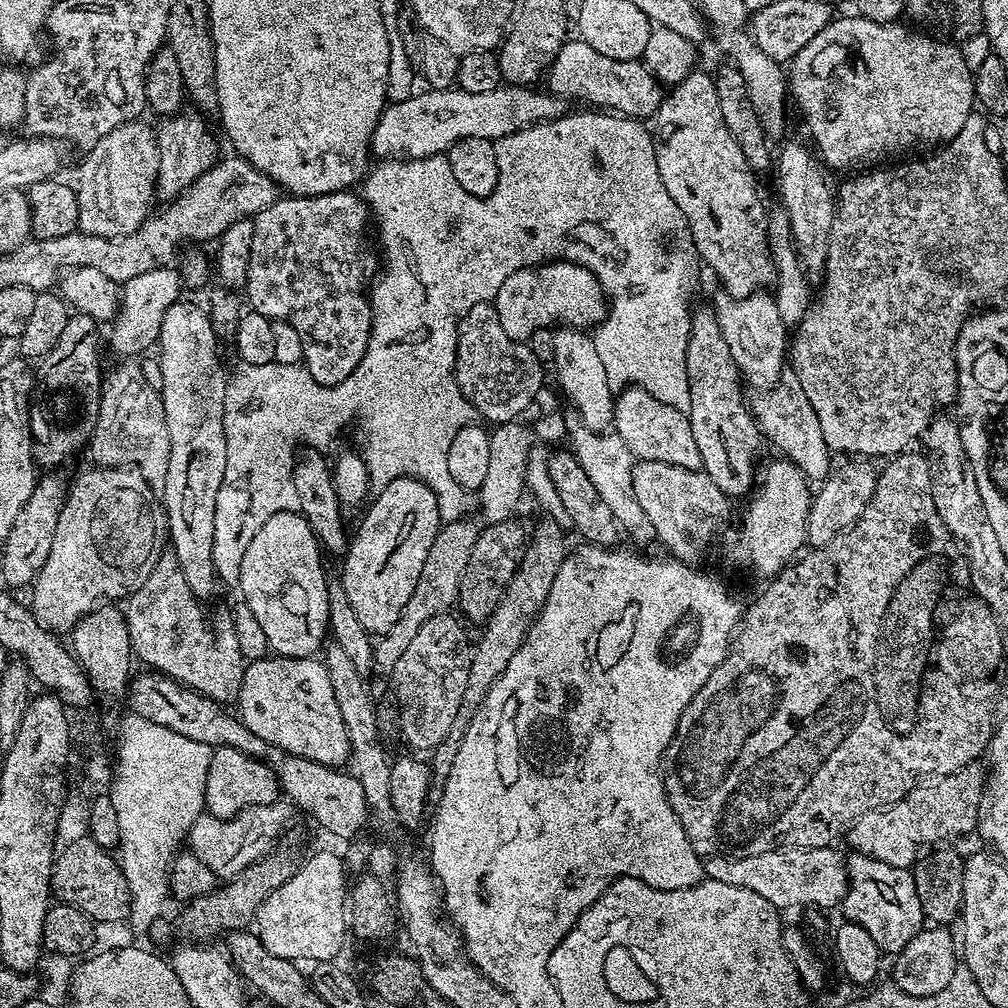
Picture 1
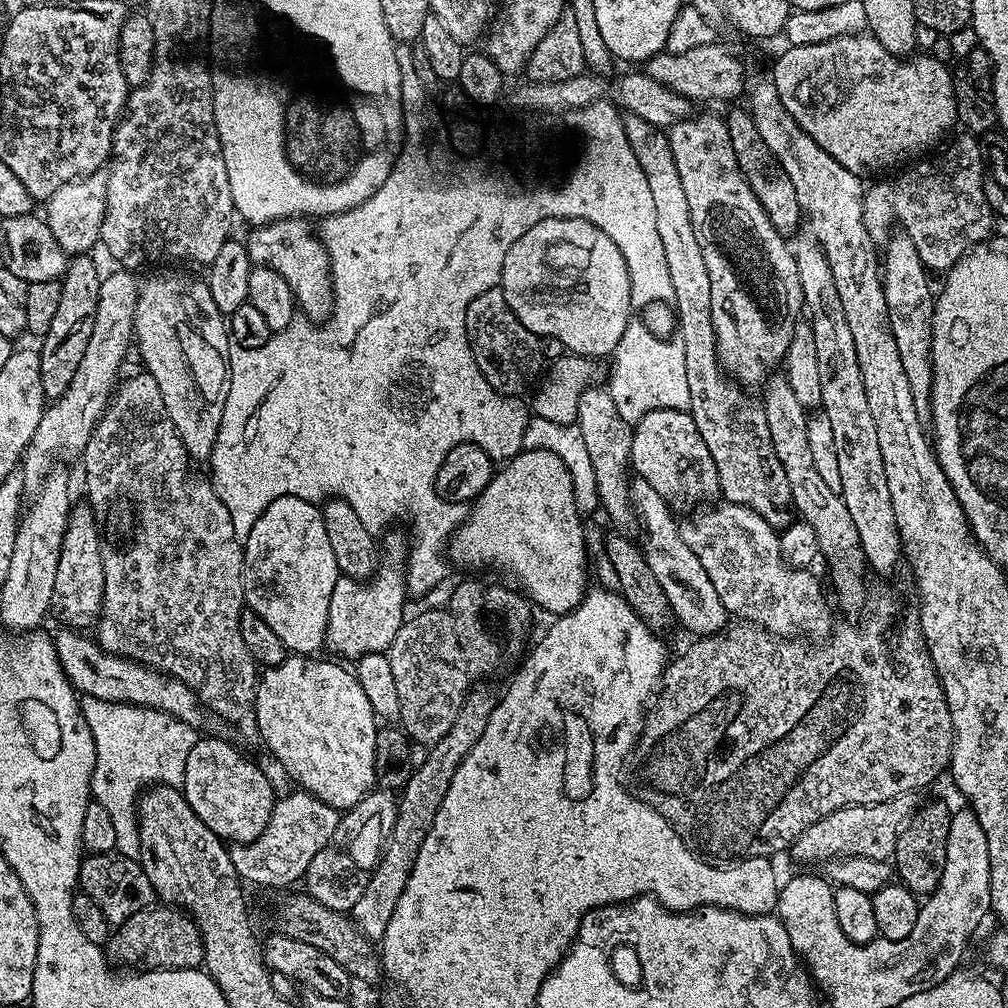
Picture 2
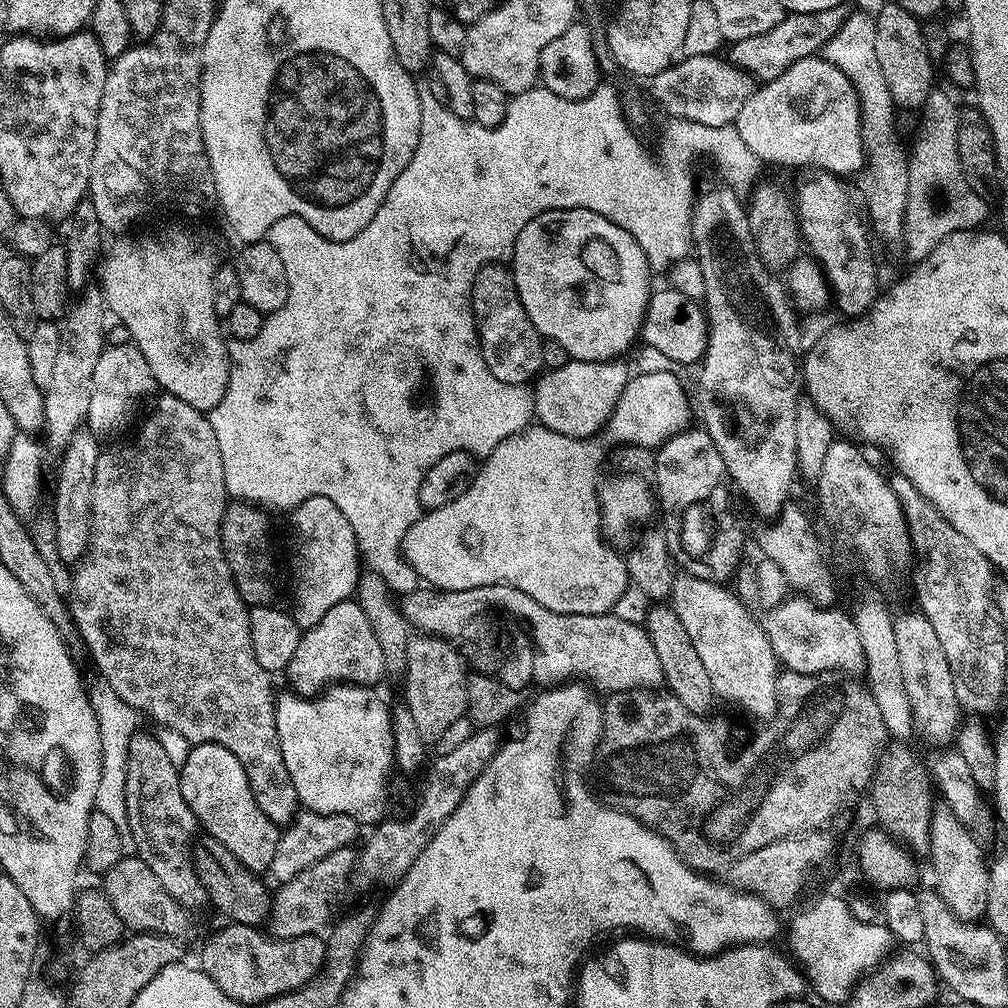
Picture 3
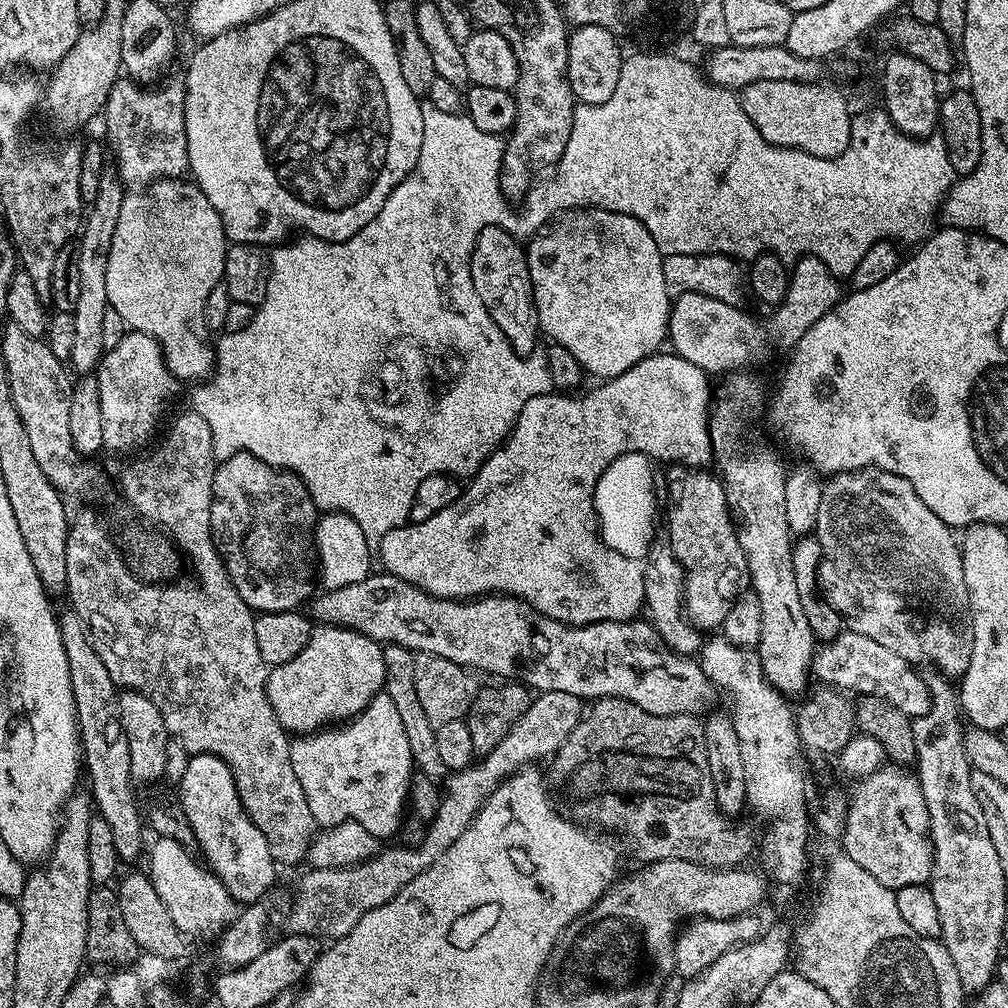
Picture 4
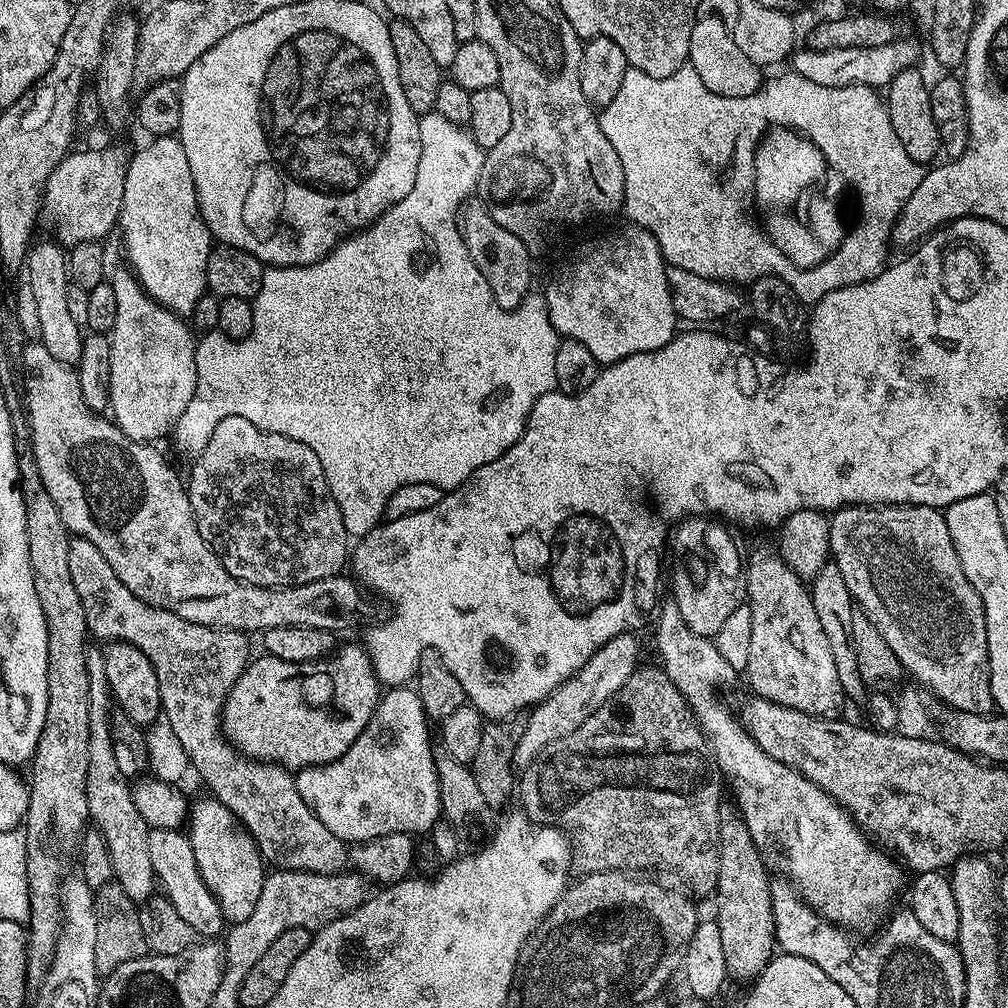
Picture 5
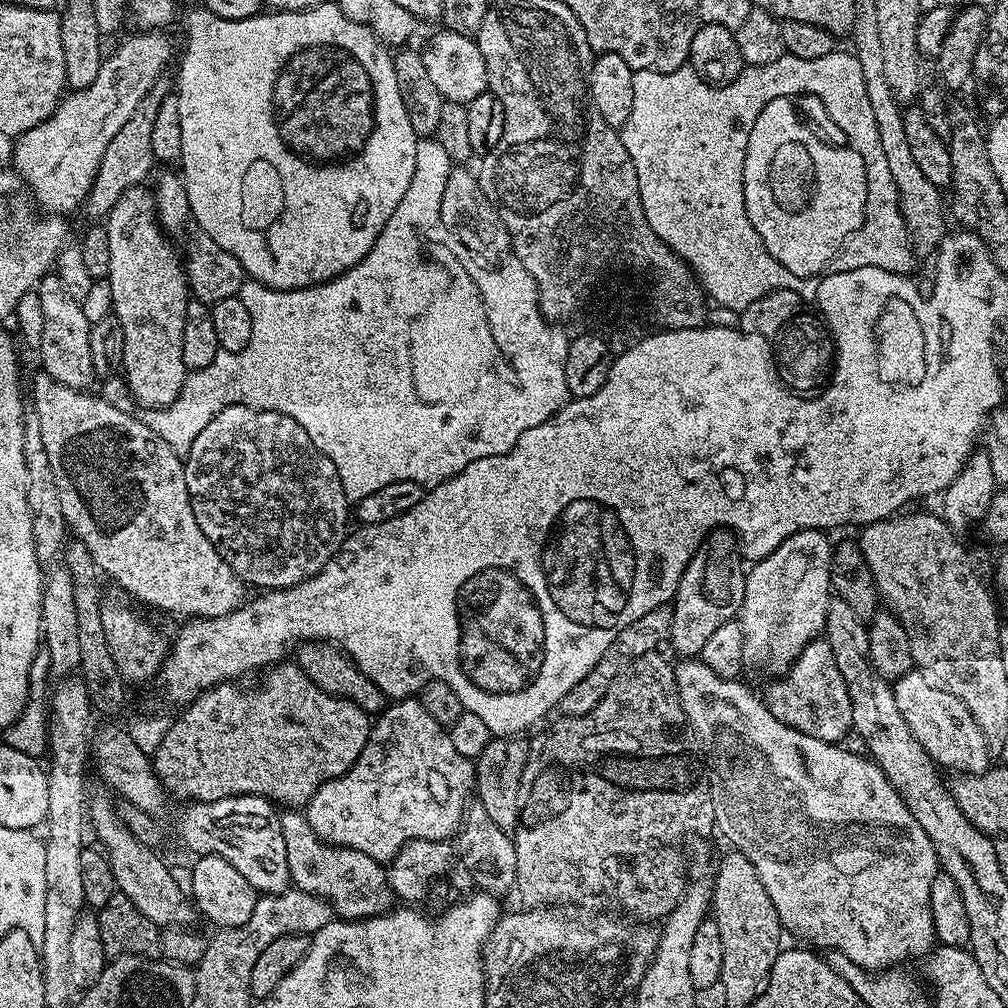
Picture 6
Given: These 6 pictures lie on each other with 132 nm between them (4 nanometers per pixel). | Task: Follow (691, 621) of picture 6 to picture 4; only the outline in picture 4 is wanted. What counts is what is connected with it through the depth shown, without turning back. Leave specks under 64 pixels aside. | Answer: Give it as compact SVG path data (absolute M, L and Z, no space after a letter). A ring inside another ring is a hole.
M677 463L668 472L668 496L672 499L672 509L668 512L668 540L673 554L680 560L685 570L684 602L686 615L697 629L719 629L724 623L730 606L742 591L740 579L745 579L748 571L748 560L744 557L742 546L736 537L736 525L728 513L724 481L715 471L704 468L689 468L687 464Z

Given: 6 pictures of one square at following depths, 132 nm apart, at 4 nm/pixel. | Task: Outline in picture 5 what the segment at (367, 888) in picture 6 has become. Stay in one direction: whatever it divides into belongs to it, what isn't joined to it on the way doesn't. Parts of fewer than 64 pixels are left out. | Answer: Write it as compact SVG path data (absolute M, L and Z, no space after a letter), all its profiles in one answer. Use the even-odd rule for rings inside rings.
M72 536L70 539L70 578L74 578L74 590L78 590L78 598L82 598L82 610L86 614L86 626L93 637L103 642L123 642L133 644L146 658L150 658L150 666L154 666L154 674L158 676L160 706L163 719L170 722L178 742L182 742L182 750L186 750L189 765L204 779L211 795L222 806L231 810L237 820L248 829L255 840L257 848L265 861L274 863L281 869L290 872L343 872L346 868L346 844L339 840L310 810L306 802L302 802L302 794L298 794L295 775L283 764L269 764L267 760L252 760L236 751L224 739L224 730L220 722L220 710L234 686L234 682L244 673L244 667L250 662L248 656L249 637L242 632L231 632L228 628L211 628L190 622L186 618L178 618L170 610L162 610L142 602L126 586L122 586L122 578L110 570L110 562L102 558L99 550L86 538Z

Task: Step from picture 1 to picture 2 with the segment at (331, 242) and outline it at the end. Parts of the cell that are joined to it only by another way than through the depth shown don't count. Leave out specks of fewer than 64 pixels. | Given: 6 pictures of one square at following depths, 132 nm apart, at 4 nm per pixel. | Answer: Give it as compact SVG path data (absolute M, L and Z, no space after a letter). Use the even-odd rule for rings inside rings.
M285 216L282 220L271 220L269 224L262 224L251 229L252 233L246 236L248 253L253 265L270 270L278 270L282 278L286 278L287 285L296 296L299 311L313 322L323 322L332 315L332 277L328 263L328 251L324 249L317 229L311 219L302 216Z

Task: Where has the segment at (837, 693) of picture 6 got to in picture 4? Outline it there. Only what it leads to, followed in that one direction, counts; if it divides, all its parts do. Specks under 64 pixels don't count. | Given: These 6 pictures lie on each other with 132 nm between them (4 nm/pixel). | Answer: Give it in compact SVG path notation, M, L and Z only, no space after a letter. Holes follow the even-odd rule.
M736 370L731 374L725 375L724 380L714 392L714 399L710 405L710 417L708 420L708 432L712 435L712 454L714 457L715 467L718 469L719 475L724 481L724 489L726 490L726 502L728 503L728 513L732 515L732 523L736 525L736 537L738 542L742 546L744 551L744 557L748 560L748 571L747 575L752 576L752 584L750 584L751 589L756 591L758 594L758 600L762 602L762 638L760 639L758 645L758 651L760 654L760 661L762 662L762 670L766 674L768 681L776 687L779 692L783 692L785 697L793 698L804 687L807 689L808 676L810 680L810 669L812 667L812 657L818 647L818 641L815 636L813 636L810 630L810 622L806 622L806 614L802 614L802 598L798 598L798 586L794 582L794 562L792 561L792 545L794 543L794 537L792 531L790 530L790 522L786 522L786 467L780 461L780 456L771 448L768 444L755 444L756 432L752 427L755 426L759 420L766 412L766 392L764 396L764 384L756 376L751 376L751 371L748 370Z

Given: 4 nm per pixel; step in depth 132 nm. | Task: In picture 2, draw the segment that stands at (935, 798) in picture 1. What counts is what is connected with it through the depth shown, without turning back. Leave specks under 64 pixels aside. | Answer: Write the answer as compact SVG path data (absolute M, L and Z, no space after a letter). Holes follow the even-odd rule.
M915 795L896 796L877 804L851 804L845 808L826 814L818 822L808 827L807 832L796 839L790 849L790 855L796 860L805 860L808 864L835 860L842 856L861 856L875 860L891 861L896 854L896 843L900 830L906 821L917 811Z

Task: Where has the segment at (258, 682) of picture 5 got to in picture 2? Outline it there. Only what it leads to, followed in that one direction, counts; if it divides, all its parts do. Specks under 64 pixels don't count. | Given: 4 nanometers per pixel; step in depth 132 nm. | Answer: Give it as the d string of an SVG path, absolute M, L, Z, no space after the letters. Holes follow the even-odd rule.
M392 564L386 565L385 568L384 565L377 567L375 576L367 582L341 576L334 586L334 594L330 594L330 610L324 639L327 651L337 652L332 653L337 657L352 656L351 658L375 652L387 653L406 619L404 600L406 601L404 573Z

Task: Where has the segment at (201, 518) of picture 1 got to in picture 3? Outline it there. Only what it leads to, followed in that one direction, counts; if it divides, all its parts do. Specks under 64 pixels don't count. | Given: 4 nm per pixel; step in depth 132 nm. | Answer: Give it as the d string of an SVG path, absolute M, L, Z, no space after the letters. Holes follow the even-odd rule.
M164 228L161 232L156 232L153 236L132 236L133 234L124 234L119 237L120 240L112 249L107 252L102 260L102 267L98 272L99 287L104 293L104 303L107 311L116 315L115 319L119 323L124 324L132 335L131 343L135 344L138 350L142 350L142 354L146 358L146 362L150 362L150 370L154 374L157 385L167 395L182 398L182 402L186 402L190 406L194 406L199 412L205 414L211 413L214 406L218 406L218 402L222 402L222 398L226 394L226 386L228 385L228 344L226 343L225 333L222 331L221 317L217 316L214 310L214 278L216 271L222 267L222 260L216 253L216 248L203 236L200 232L195 232L192 228Z

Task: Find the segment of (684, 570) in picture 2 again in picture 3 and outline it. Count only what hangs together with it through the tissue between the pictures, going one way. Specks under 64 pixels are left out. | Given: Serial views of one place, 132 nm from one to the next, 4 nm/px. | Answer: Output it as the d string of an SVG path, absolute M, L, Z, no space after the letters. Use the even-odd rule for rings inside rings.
M680 574L672 588L671 605L676 609L694 650L721 701L729 700L752 716L775 717L780 703L778 661L767 631L752 621L744 604L715 580Z

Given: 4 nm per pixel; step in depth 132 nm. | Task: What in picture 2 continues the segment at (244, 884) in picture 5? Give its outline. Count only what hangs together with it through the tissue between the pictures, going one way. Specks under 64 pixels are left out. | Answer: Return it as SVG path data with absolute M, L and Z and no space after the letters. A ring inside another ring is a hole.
M204 738L187 749L182 791L186 802L214 830L214 834L232 844L254 842L266 830L277 793L272 793L268 776L252 760L247 760L232 744L220 738ZM193 747L193 748L192 748Z

